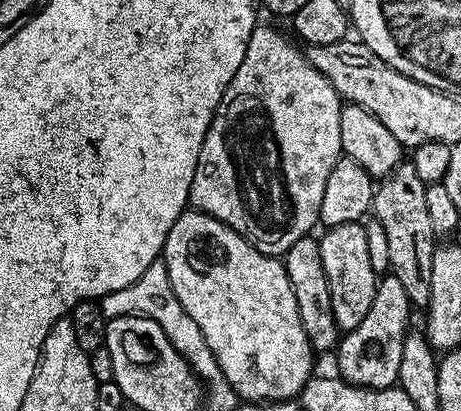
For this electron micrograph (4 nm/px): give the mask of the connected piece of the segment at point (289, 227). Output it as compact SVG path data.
M265 22L258 23L257 27L251 30L251 38L247 38L247 54L243 54L243 62L240 64L239 70L235 70L235 78L231 78L231 82L219 102L217 112L207 130L207 138L203 138L203 150L199 150L199 162L195 166L195 178L191 182L189 191L189 204L196 211L223 222L244 240L251 242L251 246L255 246L255 250L278 258L284 257L285 252L291 250L291 246L295 246L295 242L299 242L299 238L310 235L314 231L313 227L318 227L321 218L319 205L323 203L323 190L327 186L327 178L331 174L335 162L340 160L343 155L339 142L339 114L343 101L337 95L335 86L331 86L331 82L327 82L327 78L323 78L323 74L319 74L319 70L315 70L315 66L311 66L308 55L288 35L286 36L279 29L272 28Z

